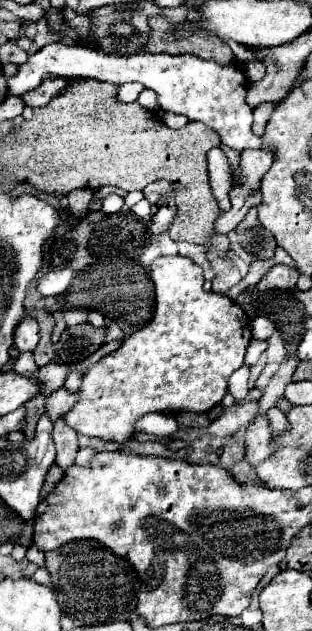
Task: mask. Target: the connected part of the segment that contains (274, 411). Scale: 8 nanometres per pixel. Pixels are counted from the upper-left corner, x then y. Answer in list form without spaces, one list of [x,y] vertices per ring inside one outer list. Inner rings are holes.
[[[270,408],[266,414],[268,414],[268,418],[270,418],[270,426],[272,426],[272,430],[276,430],[278,434],[280,434],[282,430],[288,428],[288,420],[284,418],[284,412],[280,412],[278,408]]]

